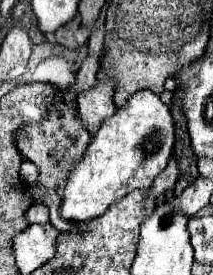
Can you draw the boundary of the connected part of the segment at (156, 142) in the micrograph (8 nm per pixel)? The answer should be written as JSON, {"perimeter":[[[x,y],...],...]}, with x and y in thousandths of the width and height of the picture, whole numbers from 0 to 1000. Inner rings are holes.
{"perimeter":[[[648,327],[610,371],[507,429],[432,502],[404,560],[329,633],[300,684],[282,785],[300,800],[404,807],[479,785],[535,735],[648,684],[704,684],[723,647],[779,611],[817,531],[817,429],[798,393],[714,327]]]}

